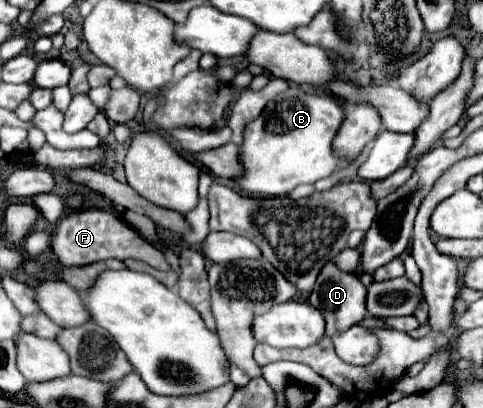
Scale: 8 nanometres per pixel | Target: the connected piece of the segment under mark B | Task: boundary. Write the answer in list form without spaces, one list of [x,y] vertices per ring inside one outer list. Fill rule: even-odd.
[[[289,86],[283,94],[273,98],[265,112],[247,124],[245,128],[245,140],[239,146],[239,164],[243,168],[243,174],[235,178],[237,186],[249,194],[259,198],[275,198],[275,196],[287,196],[293,188],[299,184],[315,184],[321,178],[327,178],[339,164],[331,152],[331,142],[339,130],[339,124],[343,120],[343,108],[335,96],[329,96],[327,92],[315,92],[307,90],[305,86]]]

